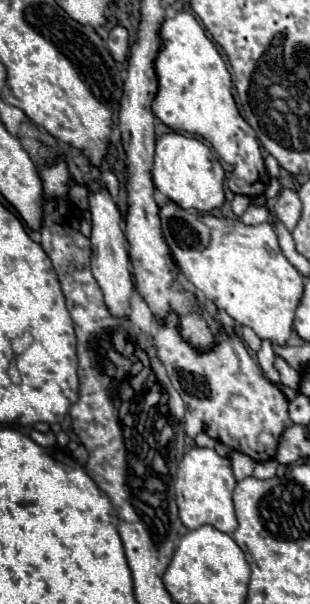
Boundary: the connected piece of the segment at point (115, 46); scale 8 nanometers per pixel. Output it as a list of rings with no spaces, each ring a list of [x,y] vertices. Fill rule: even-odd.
[[[116,26],[112,32],[110,32],[110,38],[106,42],[108,50],[112,52],[112,58],[116,62],[124,62],[126,60],[126,54],[128,54],[128,32],[122,28],[122,26]]]

